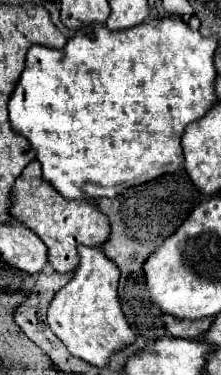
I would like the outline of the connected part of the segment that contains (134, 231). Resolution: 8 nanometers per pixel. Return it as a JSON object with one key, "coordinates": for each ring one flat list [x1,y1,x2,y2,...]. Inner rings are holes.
{"coordinates":[[178,170,174,174,166,174,154,182,130,188,122,192,118,198,102,198,98,200,100,212,104,212,110,218,112,224,112,238,102,246,104,254,120,268,120,304,122,312,128,322,132,322,132,328,136,334,156,340,166,336,166,328,162,322,162,310,150,300,150,294,146,290,146,278,142,264,148,260,148,256,168,238,172,236,178,226,184,222,184,214,188,214,200,204,200,192,190,182,184,170]]}

